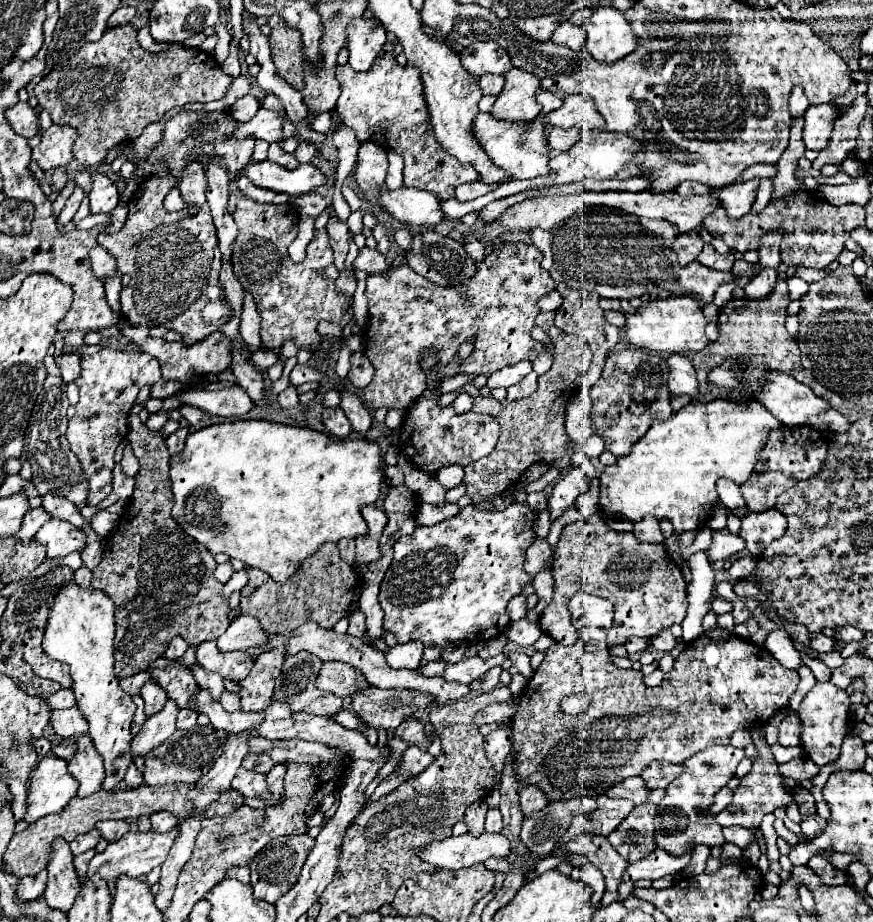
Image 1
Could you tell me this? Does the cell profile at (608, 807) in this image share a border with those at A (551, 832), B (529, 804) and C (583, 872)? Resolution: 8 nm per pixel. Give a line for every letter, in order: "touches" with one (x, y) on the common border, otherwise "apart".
A: touches (575, 817)
B: apart
C: apart

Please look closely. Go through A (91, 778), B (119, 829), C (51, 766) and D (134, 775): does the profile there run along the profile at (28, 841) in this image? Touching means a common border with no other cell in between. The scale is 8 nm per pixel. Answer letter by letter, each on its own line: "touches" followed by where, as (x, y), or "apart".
A: touches (89, 795)
B: touches (109, 819)
C: touches (54, 813)
D: touches (135, 787)

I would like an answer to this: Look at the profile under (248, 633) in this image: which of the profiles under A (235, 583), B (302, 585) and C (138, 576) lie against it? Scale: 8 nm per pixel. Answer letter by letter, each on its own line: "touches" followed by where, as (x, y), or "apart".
A: apart
B: touches (255, 618)
C: touches (224, 630)

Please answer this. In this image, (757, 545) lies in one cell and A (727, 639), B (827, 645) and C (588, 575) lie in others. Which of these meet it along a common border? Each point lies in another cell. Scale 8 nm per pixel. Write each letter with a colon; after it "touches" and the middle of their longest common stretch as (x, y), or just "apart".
A: apart
B: apart
C: apart

